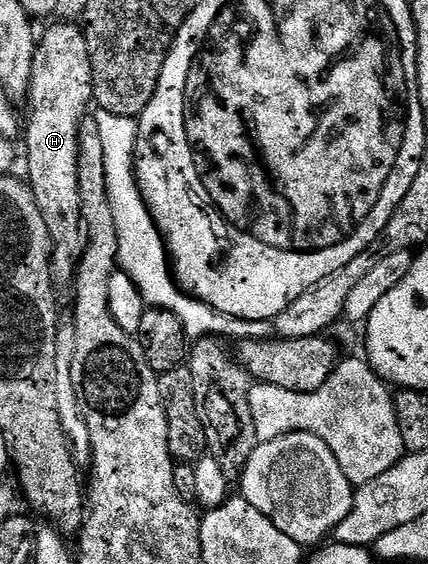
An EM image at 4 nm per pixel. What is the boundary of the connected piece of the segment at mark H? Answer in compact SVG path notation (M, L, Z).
M56 23L43 34L39 34L36 50L32 59L30 83L28 84L28 125L23 126L24 153L28 156L27 185L32 188L32 194L38 205L38 211L45 220L46 231L52 240L52 281L73 280L76 263L82 248L82 230L80 228L80 196L78 195L78 159L80 122L89 112L88 105L92 99L92 68L90 55L86 47L84 30L76 23Z

